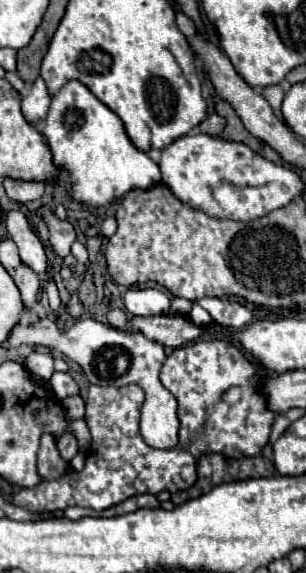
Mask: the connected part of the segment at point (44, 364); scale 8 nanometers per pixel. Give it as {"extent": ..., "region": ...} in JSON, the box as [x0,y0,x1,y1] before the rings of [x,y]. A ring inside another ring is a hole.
{"extent":[27,350,53,378],"region":[[[33,350],[29,354],[27,362],[31,362],[31,364],[27,364],[27,368],[31,372],[39,372],[39,376],[43,376],[43,378],[49,378],[53,374],[53,356],[45,350]]]}

